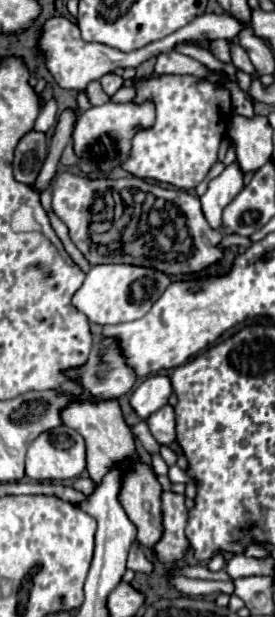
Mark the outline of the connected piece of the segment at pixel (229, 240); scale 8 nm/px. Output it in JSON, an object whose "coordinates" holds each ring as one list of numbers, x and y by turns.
{"coordinates":[[232,234,232,235,225,235,219,246,221,249,225,250,230,246,248,248,249,246,251,246,251,244,252,241,250,240,249,237,243,237,236,234]]}

